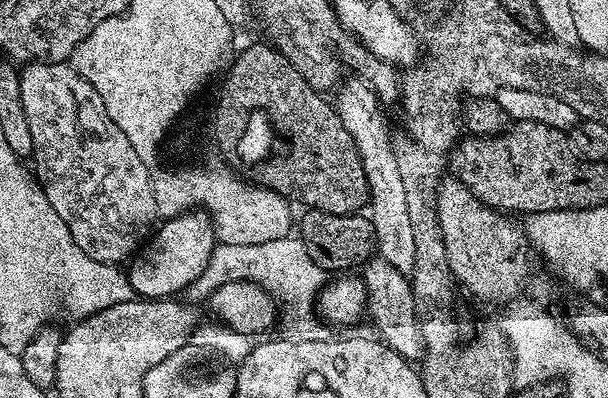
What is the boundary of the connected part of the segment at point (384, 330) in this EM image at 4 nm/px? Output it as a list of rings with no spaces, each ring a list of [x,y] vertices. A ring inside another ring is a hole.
[[[371,258],[361,269],[360,278],[366,287],[368,320],[370,316],[375,330],[379,332],[375,333],[382,343],[396,350],[396,354],[400,354],[406,360],[421,361],[426,354],[426,347],[420,334],[420,326],[416,322],[416,302],[412,298],[407,273],[396,270],[396,266],[388,266],[388,262],[384,262],[381,258]]]

